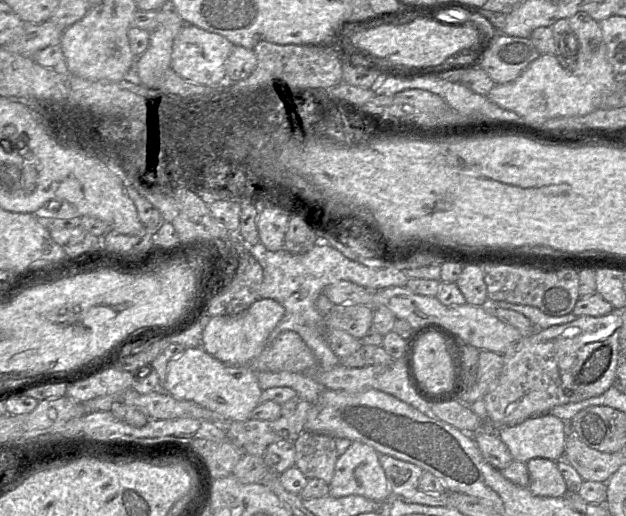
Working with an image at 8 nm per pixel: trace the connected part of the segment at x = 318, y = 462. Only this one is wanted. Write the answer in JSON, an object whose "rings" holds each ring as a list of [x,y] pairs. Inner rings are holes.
{"rings":[[[303,431],[293,442],[295,464],[306,478],[319,479],[329,485],[338,458],[335,438],[326,433]]]}

